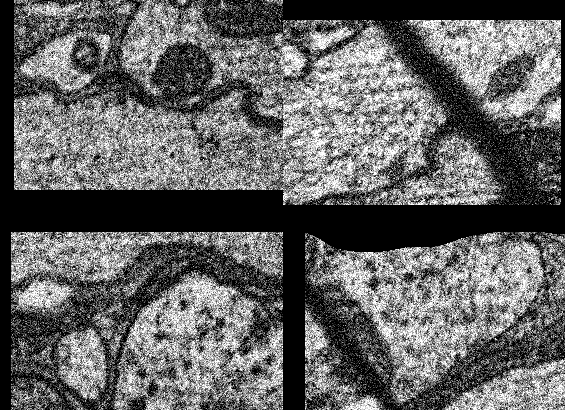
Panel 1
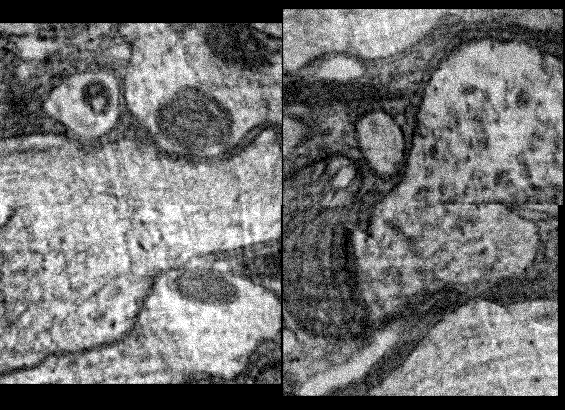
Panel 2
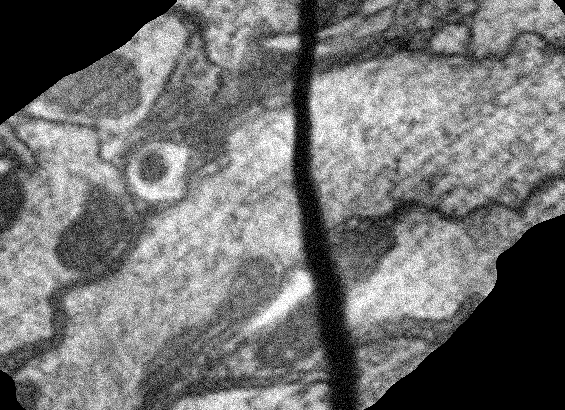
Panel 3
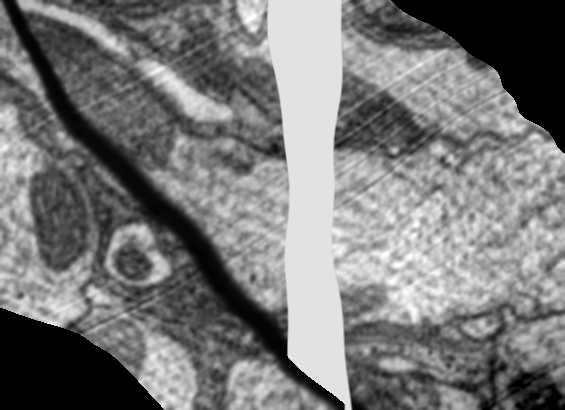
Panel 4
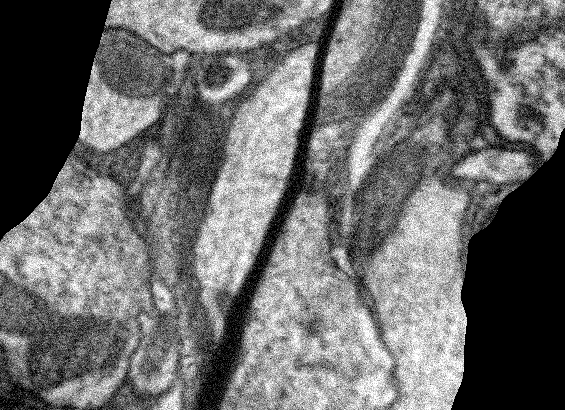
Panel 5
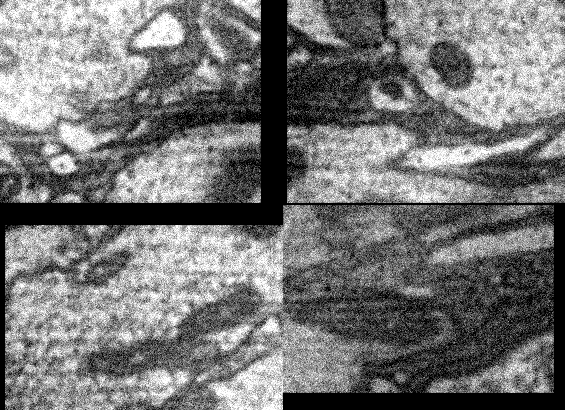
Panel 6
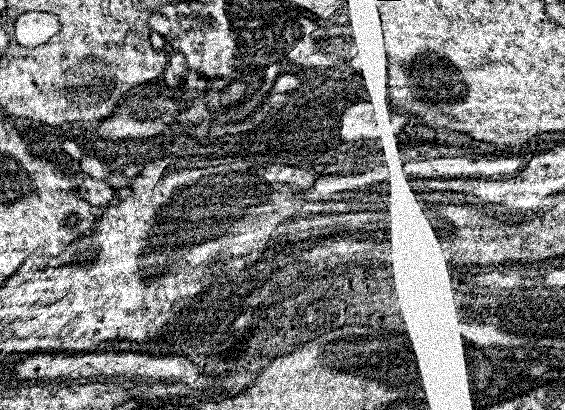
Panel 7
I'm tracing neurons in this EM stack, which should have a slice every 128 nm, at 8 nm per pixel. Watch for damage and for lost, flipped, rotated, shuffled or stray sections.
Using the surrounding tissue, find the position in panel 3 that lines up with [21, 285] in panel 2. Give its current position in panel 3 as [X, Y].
[521, 112]

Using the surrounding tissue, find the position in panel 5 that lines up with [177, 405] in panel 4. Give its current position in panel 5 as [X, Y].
[89, 133]

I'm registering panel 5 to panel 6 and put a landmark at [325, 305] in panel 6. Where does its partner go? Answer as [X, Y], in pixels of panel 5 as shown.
[371, 191]

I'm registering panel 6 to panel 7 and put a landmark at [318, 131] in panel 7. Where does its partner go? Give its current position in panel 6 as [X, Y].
[358, 107]

